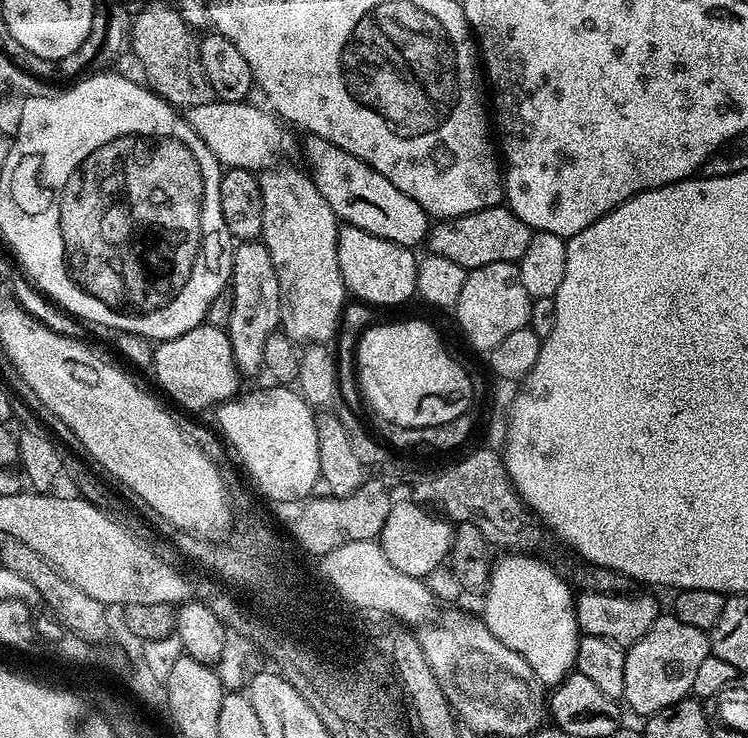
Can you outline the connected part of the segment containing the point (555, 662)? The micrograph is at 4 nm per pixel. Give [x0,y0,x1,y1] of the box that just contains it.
[482,554,581,686]

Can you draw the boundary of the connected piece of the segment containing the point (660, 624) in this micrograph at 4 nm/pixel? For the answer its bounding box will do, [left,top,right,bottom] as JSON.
[623,614,710,718]

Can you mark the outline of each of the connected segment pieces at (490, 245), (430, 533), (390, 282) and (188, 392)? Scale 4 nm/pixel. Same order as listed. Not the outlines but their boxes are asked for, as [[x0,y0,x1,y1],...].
[[426,206,533,270],[378,498,453,578],[336,226,417,306],[154,322,242,408]]

